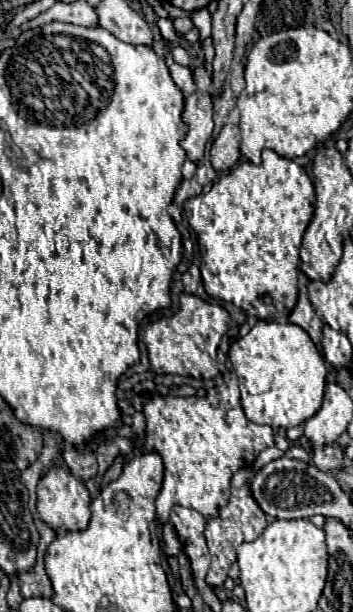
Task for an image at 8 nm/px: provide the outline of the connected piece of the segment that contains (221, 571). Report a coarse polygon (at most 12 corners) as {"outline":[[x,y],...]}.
{"outline":[[253,467],[231,479],[229,503],[205,527],[207,583],[223,587],[235,549],[267,517],[251,495]]}

